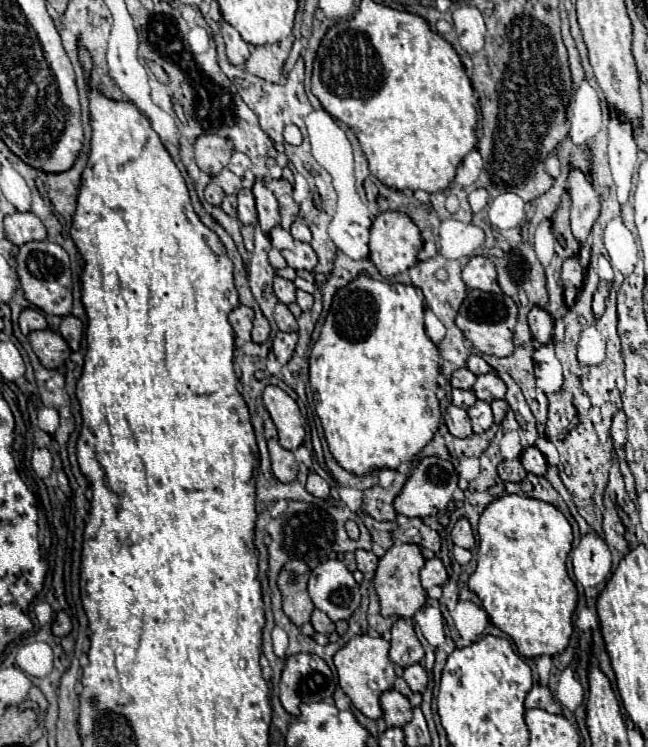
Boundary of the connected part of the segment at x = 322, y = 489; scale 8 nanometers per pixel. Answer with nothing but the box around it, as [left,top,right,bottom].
[306,473,330,497]

